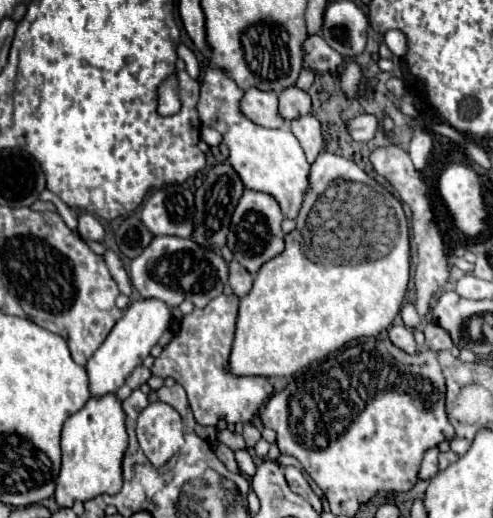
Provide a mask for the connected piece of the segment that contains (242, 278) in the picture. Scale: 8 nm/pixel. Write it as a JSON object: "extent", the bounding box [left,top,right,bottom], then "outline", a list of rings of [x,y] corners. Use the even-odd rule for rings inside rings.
{"extent":[229,260,253,298],"outline":[[[237,260],[229,262],[229,286],[239,298],[247,296],[253,286],[253,276]]]}

